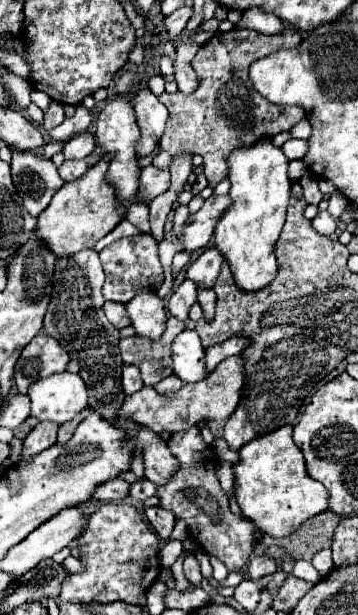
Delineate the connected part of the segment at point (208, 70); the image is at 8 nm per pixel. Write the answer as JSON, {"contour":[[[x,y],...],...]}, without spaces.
{"contour":[[[286,27],[276,35],[264,35],[250,29],[232,29],[228,33],[216,33],[208,39],[192,59],[192,67],[200,77],[200,87],[192,95],[184,95],[180,91],[172,95],[164,91],[158,97],[170,111],[166,131],[160,139],[162,149],[170,155],[176,155],[178,151],[202,155],[204,175],[210,187],[216,187],[228,177],[228,157],[234,149],[254,145],[256,141],[270,139],[282,131],[290,131],[300,119],[304,119],[304,109],[266,101],[252,87],[248,67],[278,49],[296,47],[300,41],[300,33],[292,27]]]}

